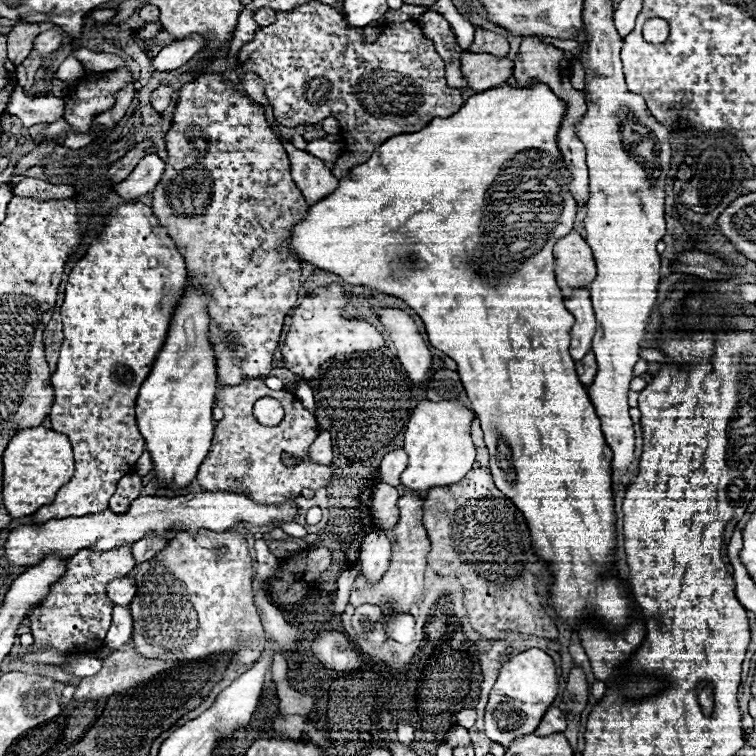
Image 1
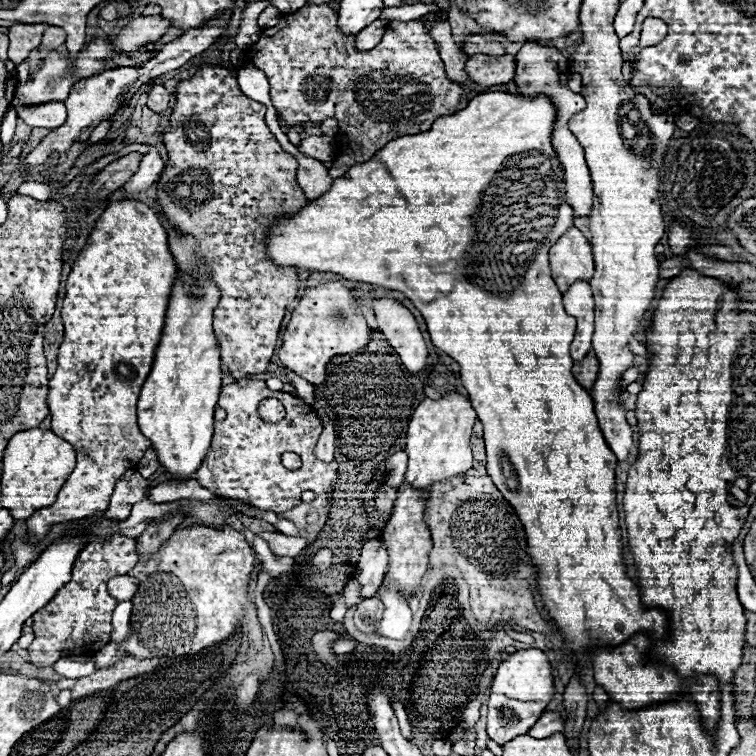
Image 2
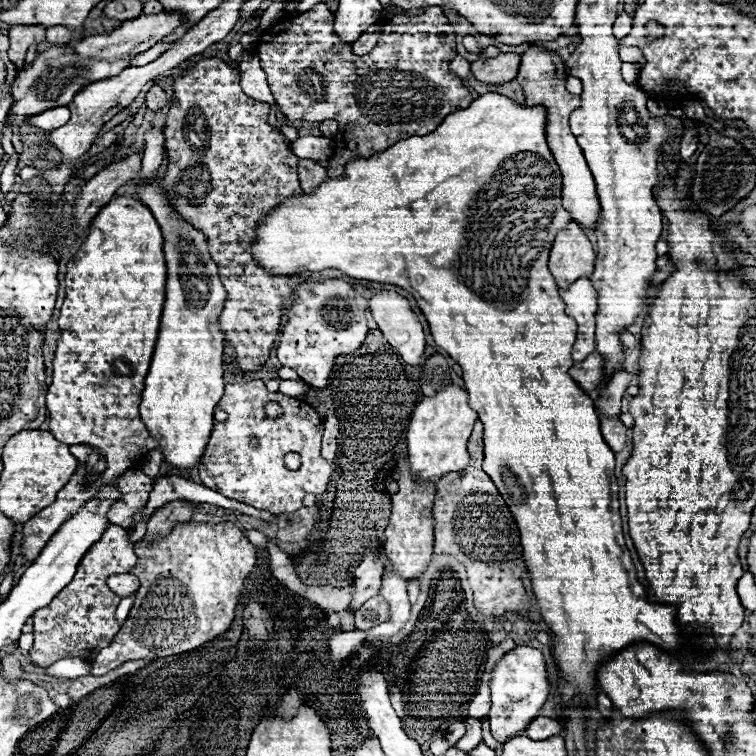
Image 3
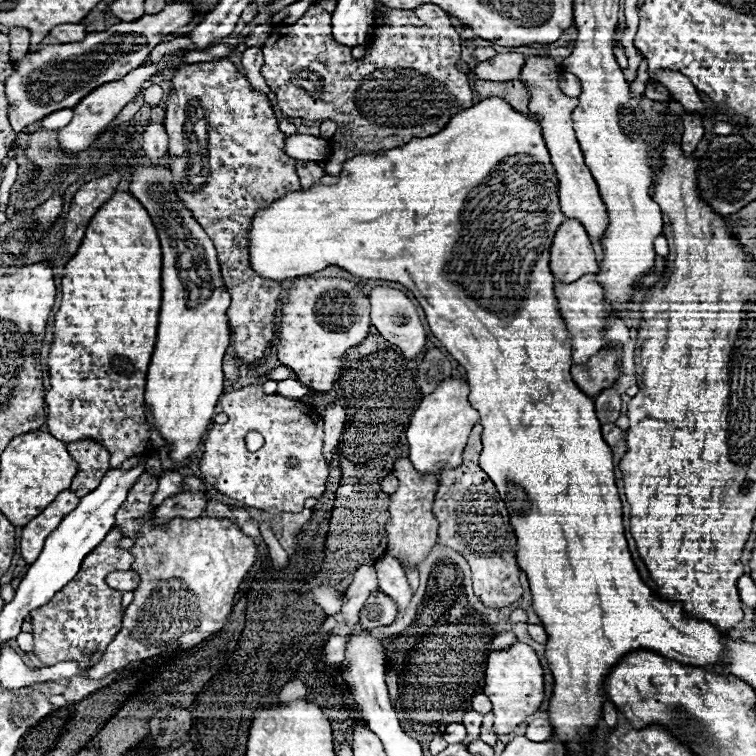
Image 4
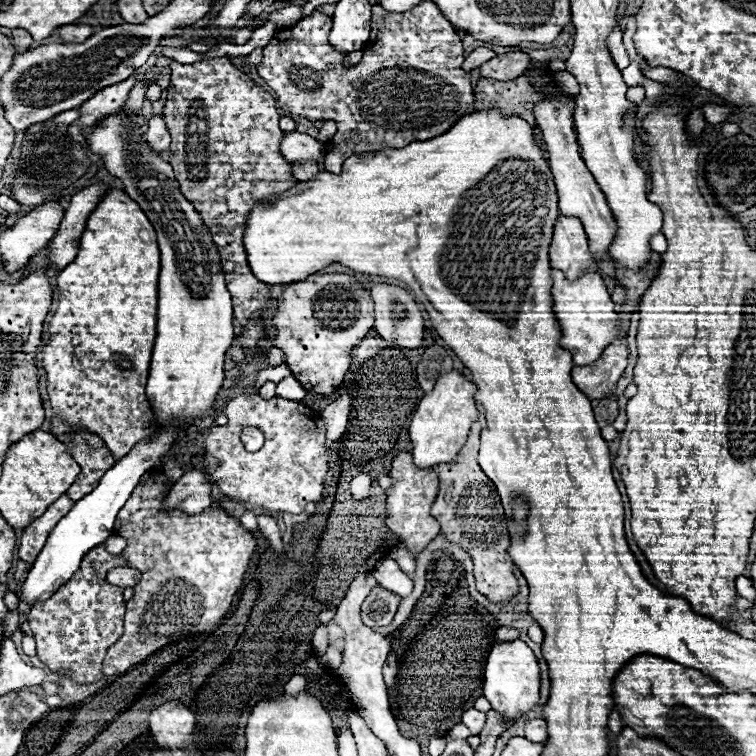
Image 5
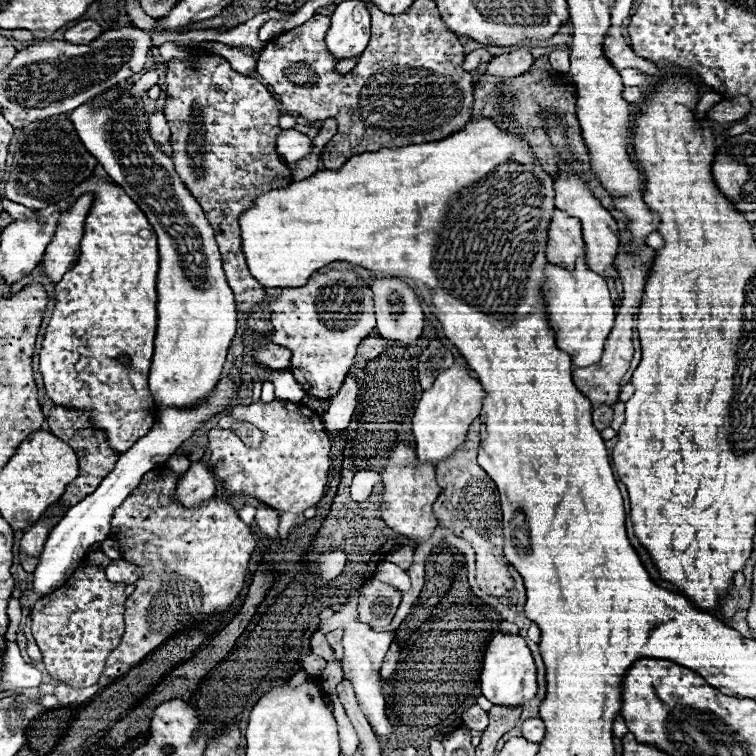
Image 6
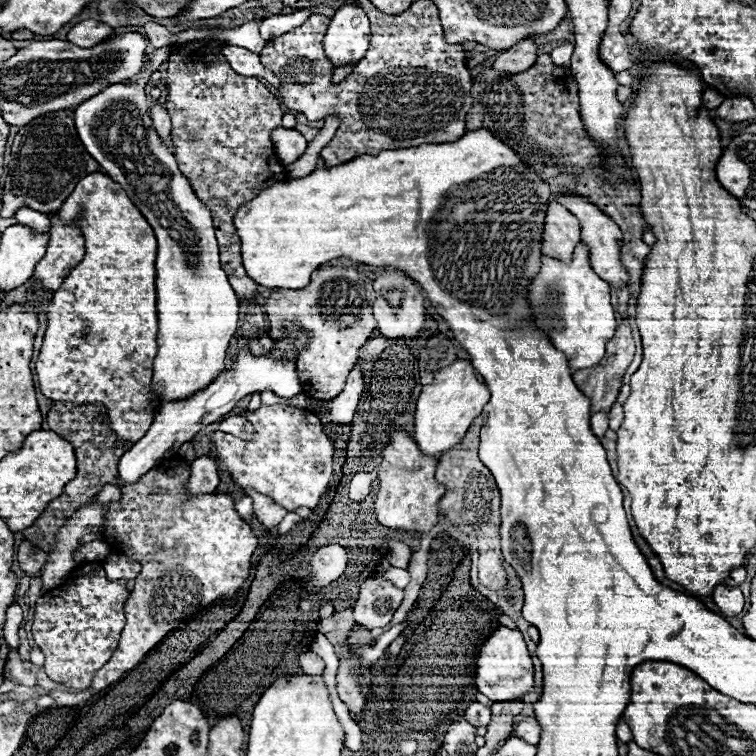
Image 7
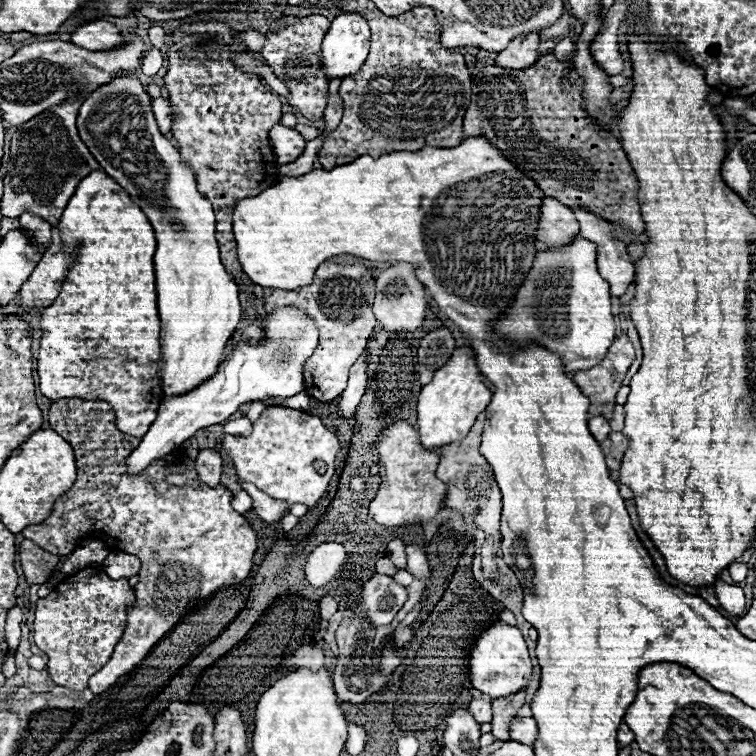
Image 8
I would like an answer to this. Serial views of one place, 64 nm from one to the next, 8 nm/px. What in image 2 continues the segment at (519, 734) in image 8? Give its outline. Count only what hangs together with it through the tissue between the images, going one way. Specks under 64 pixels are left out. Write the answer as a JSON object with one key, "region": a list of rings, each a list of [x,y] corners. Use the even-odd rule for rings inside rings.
{"region":[[[546,710],[544,716],[540,716],[540,720],[534,724],[534,728],[528,732],[532,738],[548,738],[552,734],[564,732],[564,720],[558,712],[554,710]]]}

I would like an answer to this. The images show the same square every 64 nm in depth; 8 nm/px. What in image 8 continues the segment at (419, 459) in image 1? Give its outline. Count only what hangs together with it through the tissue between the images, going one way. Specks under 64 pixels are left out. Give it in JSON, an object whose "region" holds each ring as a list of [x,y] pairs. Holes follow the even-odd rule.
{"region":[[[458,346],[452,358],[438,368],[432,382],[426,384],[418,398],[418,432],[420,442],[428,450],[440,450],[460,438],[464,438],[476,416],[490,404],[492,390],[486,390],[486,384],[480,380],[480,370],[476,366],[474,350],[470,346]]]}

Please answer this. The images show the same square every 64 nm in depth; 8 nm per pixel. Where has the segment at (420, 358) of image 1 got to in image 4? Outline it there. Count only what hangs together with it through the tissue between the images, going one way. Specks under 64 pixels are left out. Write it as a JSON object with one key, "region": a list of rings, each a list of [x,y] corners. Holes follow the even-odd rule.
{"region":[[[376,286],[370,294],[370,318],[372,318],[372,324],[376,326],[376,330],[388,342],[398,346],[406,358],[416,358],[416,354],[420,354],[424,350],[426,332],[422,328],[422,322],[418,318],[414,304],[410,302],[410,298],[404,292],[388,288],[388,286]]]}

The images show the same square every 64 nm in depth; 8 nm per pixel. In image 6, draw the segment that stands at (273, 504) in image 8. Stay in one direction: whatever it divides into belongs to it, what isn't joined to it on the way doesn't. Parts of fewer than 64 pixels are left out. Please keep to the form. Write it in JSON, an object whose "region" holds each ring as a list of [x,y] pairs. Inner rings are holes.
{"region":[[[260,504],[258,506],[258,512],[256,512],[256,524],[258,528],[272,540],[278,540],[278,522],[280,522],[280,516],[282,512],[276,512],[272,510],[270,506],[266,504]]]}

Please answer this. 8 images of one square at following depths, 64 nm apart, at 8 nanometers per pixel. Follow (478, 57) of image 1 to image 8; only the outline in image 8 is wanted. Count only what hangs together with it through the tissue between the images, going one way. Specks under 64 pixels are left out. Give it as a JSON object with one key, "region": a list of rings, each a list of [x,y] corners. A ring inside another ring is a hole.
{"region":[[[538,32],[522,34],[514,38],[506,50],[502,50],[496,58],[496,66],[510,68],[510,70],[522,70],[530,68],[538,60]]]}

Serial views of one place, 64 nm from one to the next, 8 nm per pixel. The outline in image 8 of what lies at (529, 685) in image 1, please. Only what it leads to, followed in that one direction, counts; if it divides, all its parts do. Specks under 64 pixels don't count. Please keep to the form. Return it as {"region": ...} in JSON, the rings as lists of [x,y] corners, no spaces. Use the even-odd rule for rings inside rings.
{"region":[[[496,622],[486,628],[474,642],[470,652],[470,682],[482,694],[490,698],[504,698],[524,690],[532,676],[532,662],[528,656],[526,642],[516,626]]]}

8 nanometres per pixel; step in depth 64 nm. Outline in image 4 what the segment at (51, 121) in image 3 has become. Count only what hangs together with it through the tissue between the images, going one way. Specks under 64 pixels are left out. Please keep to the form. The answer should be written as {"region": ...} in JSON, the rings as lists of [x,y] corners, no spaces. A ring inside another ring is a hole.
{"region":[[[58,110],[58,112],[52,112],[52,126],[44,126],[44,128],[64,128],[64,124],[68,124],[72,120],[72,110]]]}

